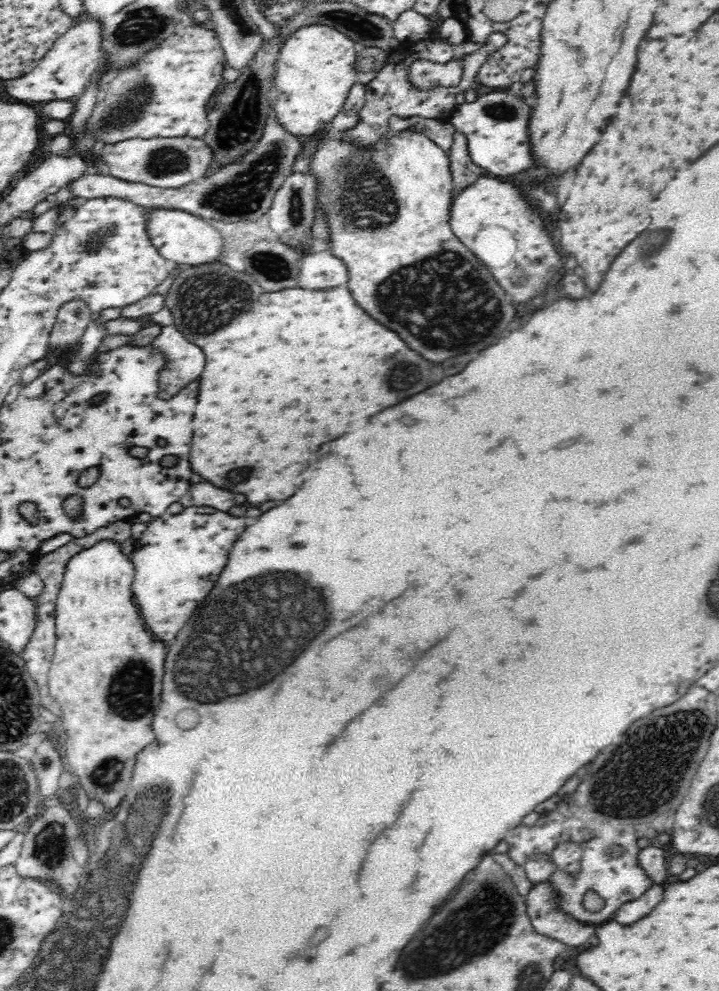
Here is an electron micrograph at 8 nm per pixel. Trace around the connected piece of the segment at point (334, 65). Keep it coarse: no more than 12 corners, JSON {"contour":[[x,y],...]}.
{"contour":[[329,24],[290,32],[271,91],[290,132],[329,127],[360,45]]}

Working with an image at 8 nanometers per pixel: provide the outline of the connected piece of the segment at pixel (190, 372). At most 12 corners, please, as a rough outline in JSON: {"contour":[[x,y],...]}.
{"contour":[[166,329],[153,344],[173,356],[161,376],[159,399],[170,400],[178,384],[194,380],[206,354],[180,329]]}

